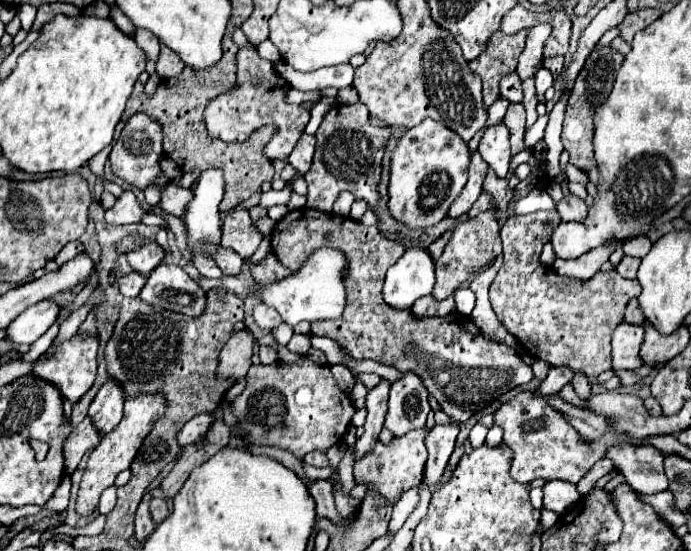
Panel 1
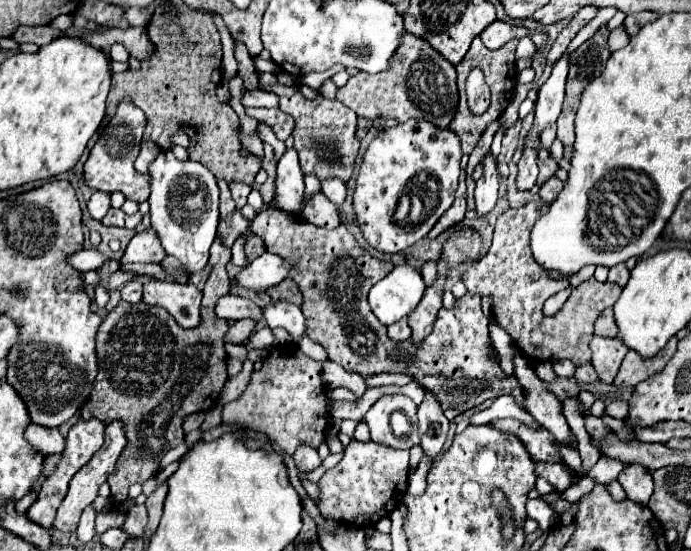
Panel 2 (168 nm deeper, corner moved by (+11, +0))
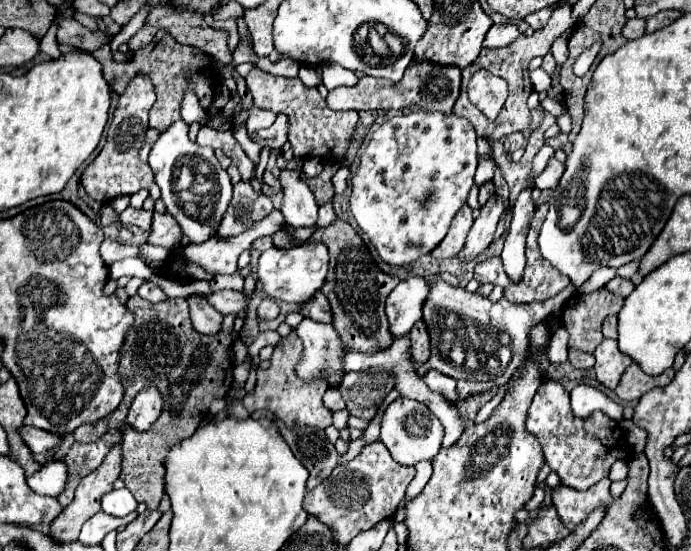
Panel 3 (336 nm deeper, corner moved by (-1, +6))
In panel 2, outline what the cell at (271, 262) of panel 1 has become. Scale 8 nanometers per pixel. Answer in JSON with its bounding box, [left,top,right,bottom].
[268,279,302,307]

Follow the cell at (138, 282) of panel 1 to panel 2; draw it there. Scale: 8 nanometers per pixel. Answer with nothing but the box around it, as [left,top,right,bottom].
[122,281,142,303]

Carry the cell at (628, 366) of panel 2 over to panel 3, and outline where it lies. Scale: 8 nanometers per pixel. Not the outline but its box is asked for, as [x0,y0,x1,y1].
[616,363,674,401]

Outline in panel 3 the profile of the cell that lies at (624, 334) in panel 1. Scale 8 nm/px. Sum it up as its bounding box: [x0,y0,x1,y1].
[594,339,632,389]

